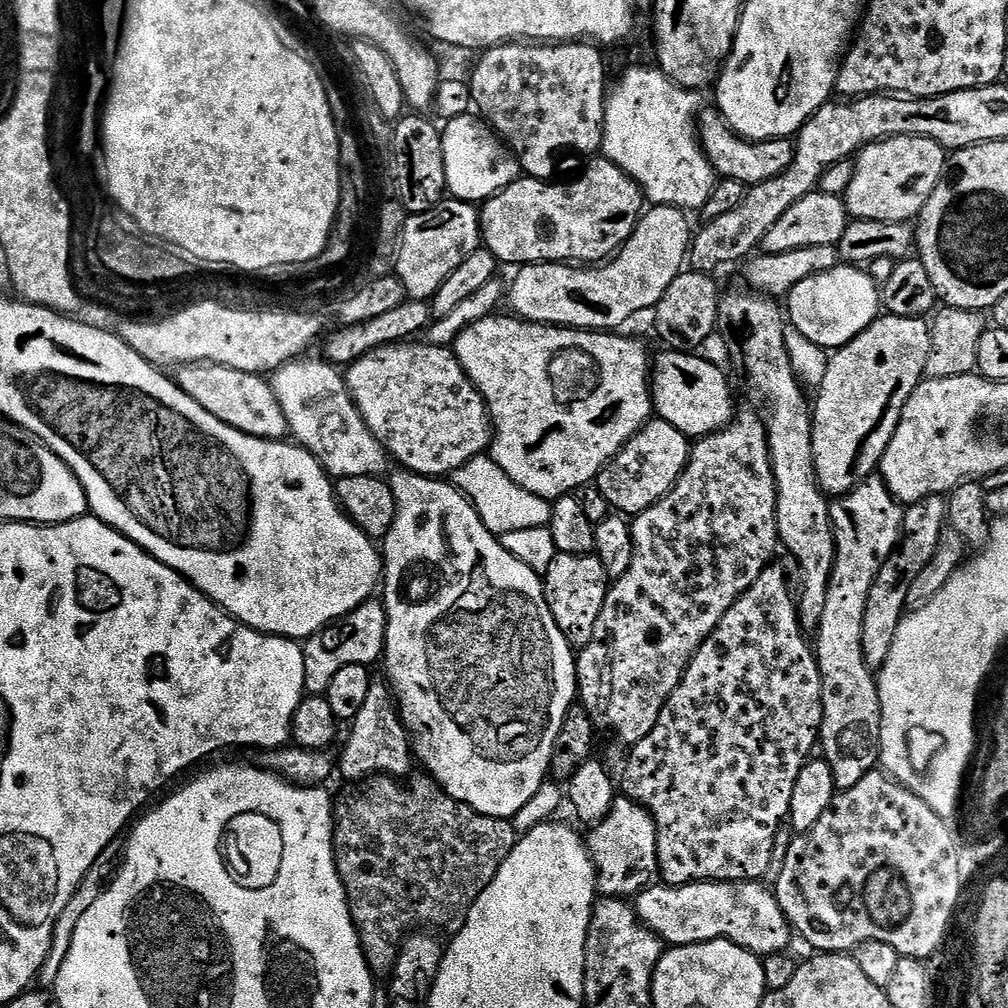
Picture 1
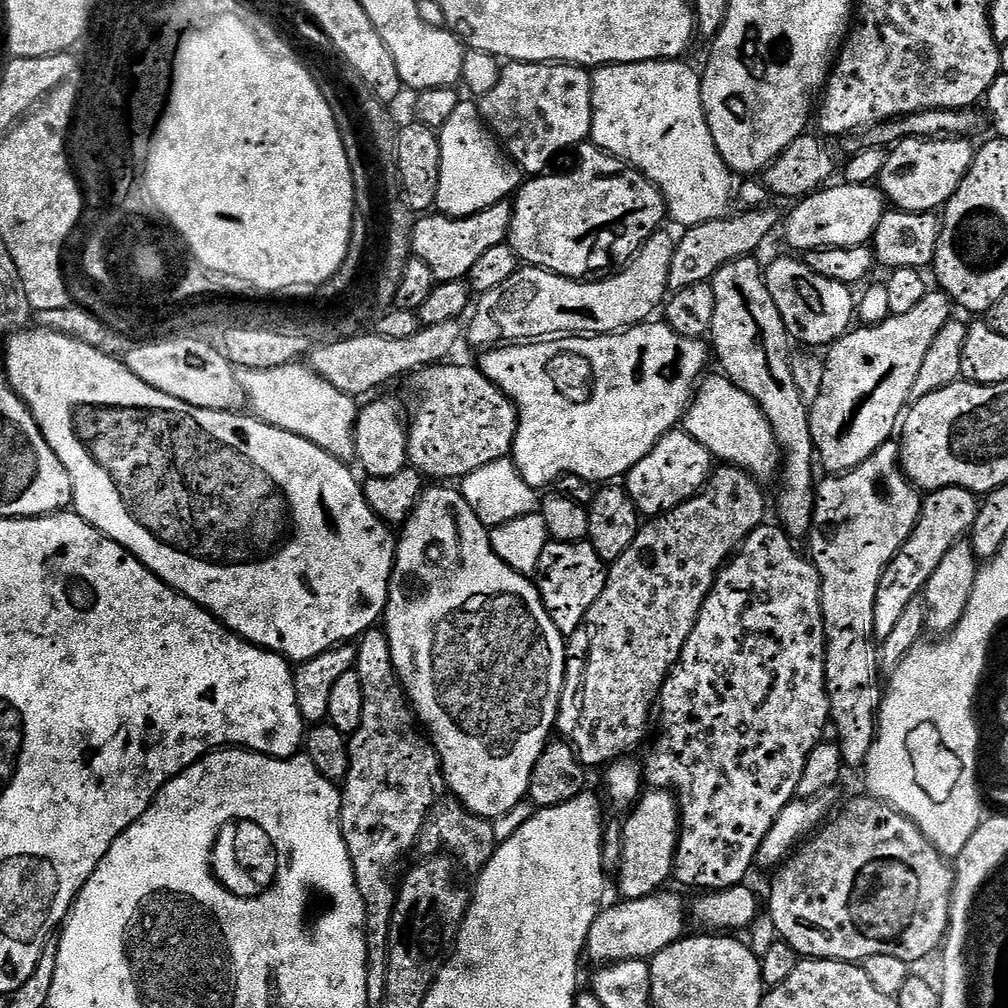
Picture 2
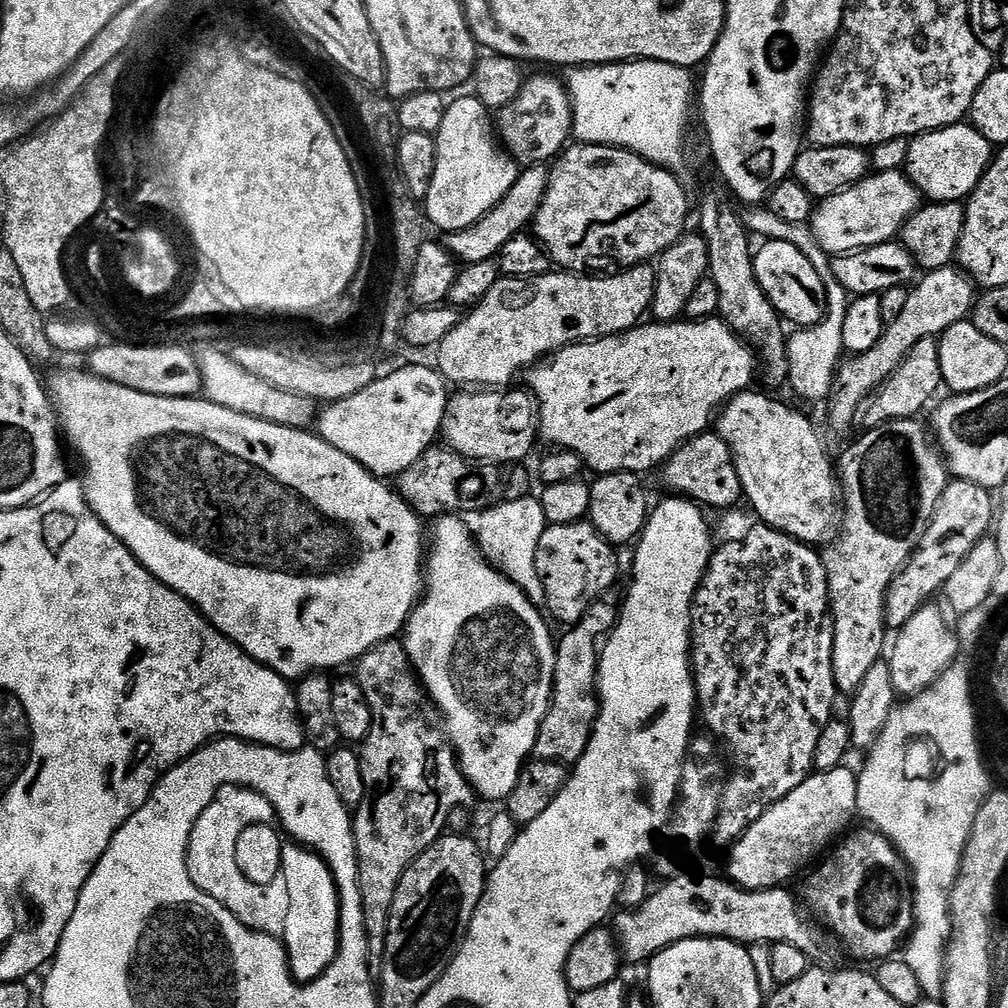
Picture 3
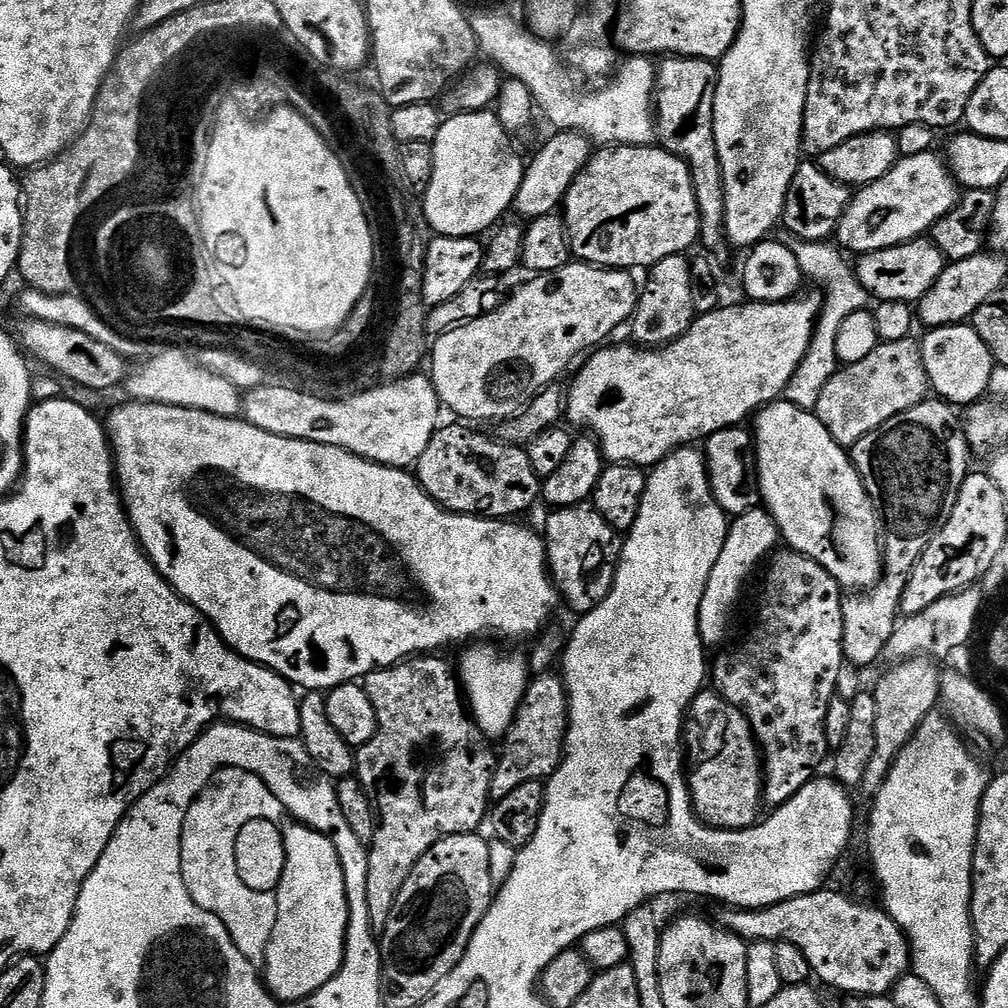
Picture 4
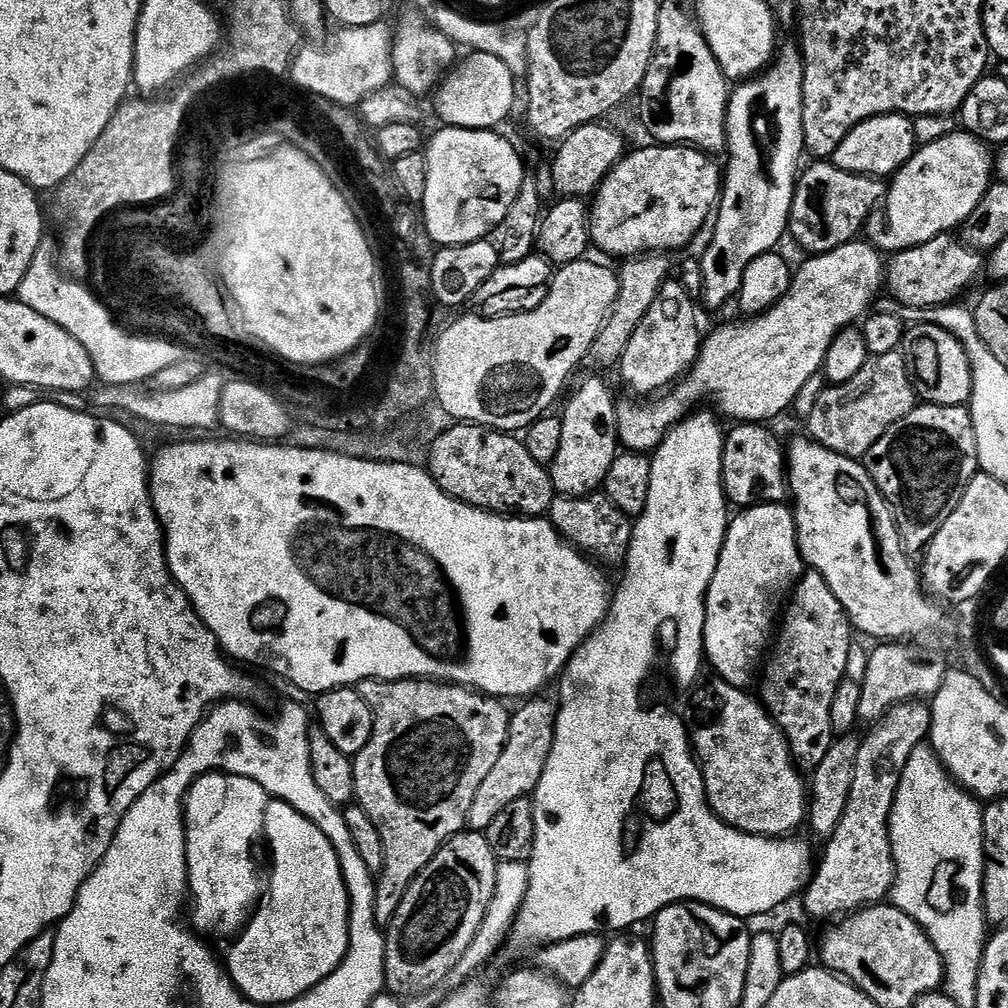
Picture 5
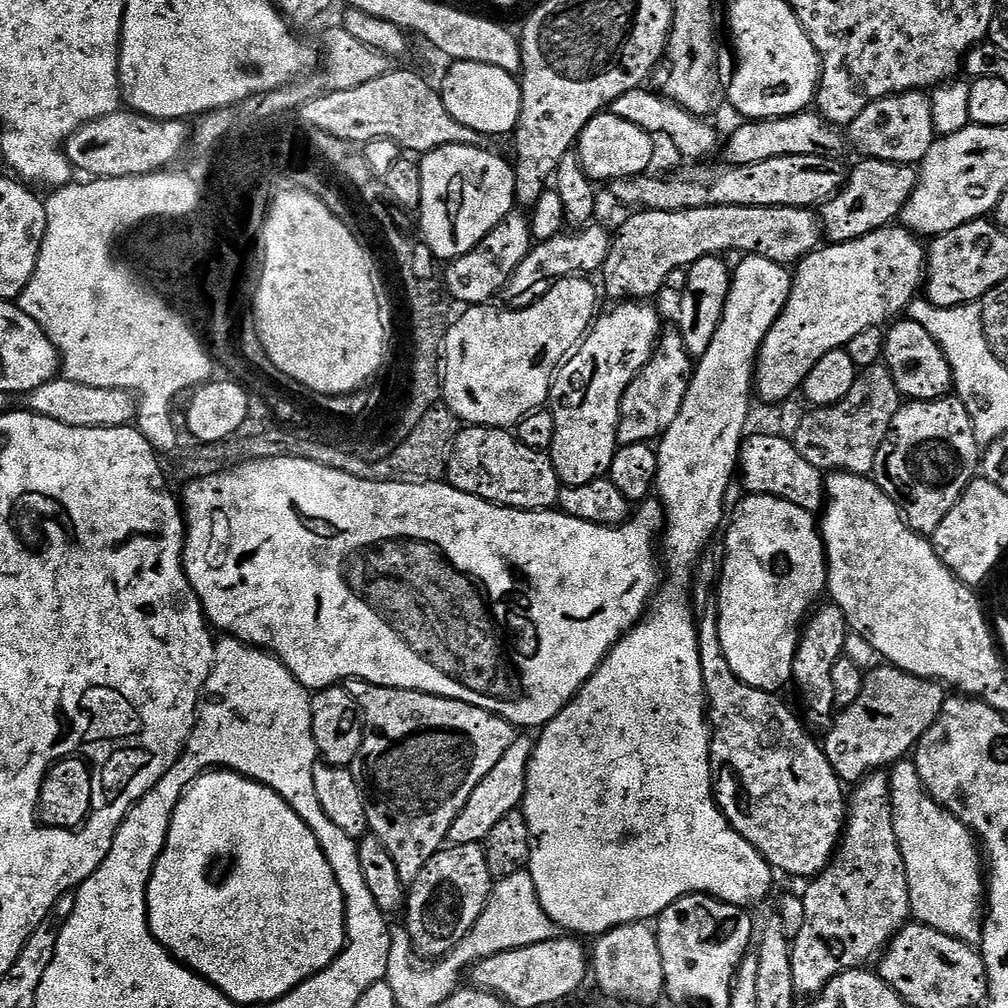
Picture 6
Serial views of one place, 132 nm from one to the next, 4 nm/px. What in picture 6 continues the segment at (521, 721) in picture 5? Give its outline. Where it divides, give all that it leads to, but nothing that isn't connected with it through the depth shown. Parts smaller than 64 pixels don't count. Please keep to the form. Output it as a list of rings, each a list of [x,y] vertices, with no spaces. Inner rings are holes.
[[[520,734],[513,740],[512,745],[502,754],[498,766],[474,786],[474,794],[466,802],[464,809],[454,818],[454,822],[448,831],[447,843],[453,844],[480,844],[506,818],[506,814],[517,811],[523,805],[524,791],[528,785],[528,767],[532,761],[532,750],[534,747],[533,737],[531,735]]]

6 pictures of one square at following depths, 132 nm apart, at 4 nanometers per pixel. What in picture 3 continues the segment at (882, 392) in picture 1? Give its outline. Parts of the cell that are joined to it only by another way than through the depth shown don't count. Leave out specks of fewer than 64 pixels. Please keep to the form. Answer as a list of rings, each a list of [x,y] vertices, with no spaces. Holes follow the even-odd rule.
[[[949,266],[927,273],[923,278],[924,281],[921,279],[909,291],[906,310],[902,310],[894,323],[885,327],[884,337],[878,342],[878,346],[853,355],[841,363],[836,373],[836,383],[832,385],[832,395],[826,401],[828,420],[834,431],[851,430],[852,423],[855,420],[857,423],[858,413],[865,401],[895,372],[919,340],[927,336],[939,337],[950,326],[969,319],[978,299],[978,288],[967,272],[959,267]]]

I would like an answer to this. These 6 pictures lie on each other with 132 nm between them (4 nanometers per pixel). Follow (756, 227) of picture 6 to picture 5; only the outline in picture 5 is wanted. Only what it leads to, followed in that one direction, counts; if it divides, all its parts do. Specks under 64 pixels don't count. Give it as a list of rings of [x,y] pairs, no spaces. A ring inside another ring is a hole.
[[[645,254],[625,259],[621,268],[618,268],[620,285],[618,298],[612,307],[612,313],[605,320],[598,338],[594,338],[594,346],[586,354],[583,367],[588,370],[615,369],[619,365],[622,354],[626,354],[626,346],[630,346],[630,338],[634,338],[634,330],[638,330],[638,322],[646,318],[646,312],[658,298],[658,290],[670,279],[668,272],[669,257],[664,254]]]

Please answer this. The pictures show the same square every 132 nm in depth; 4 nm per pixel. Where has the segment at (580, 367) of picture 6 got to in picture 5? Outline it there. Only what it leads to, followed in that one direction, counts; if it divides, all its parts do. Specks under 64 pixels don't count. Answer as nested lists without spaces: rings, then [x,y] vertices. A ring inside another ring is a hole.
[[[588,374],[588,377],[567,393],[563,401],[562,446],[558,458],[550,465],[553,493],[562,496],[590,496],[599,493],[604,479],[618,454],[618,429],[616,426],[617,397],[612,397],[603,375]]]

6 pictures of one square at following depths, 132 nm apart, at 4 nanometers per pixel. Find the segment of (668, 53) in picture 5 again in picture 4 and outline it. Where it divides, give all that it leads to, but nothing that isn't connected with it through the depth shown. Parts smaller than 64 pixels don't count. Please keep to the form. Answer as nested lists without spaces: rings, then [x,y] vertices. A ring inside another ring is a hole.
[[[668,56],[656,64],[655,139],[659,147],[682,158],[682,162],[686,162],[690,170],[690,178],[694,182],[694,198],[698,198],[699,243],[704,244],[703,251],[713,257],[730,252],[728,235],[724,232],[726,198],[722,162],[718,158],[718,146],[714,142],[714,94],[717,86],[718,68],[711,60],[693,56]]]

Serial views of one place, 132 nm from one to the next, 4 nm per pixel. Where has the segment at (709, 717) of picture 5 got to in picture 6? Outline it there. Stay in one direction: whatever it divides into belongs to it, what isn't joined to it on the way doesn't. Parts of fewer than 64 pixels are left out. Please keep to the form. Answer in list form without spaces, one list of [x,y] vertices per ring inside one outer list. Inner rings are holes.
[[[714,542],[709,545],[701,562],[696,570],[696,581],[694,584],[694,596],[704,602],[704,620],[699,621],[698,631],[700,641],[698,642],[698,650],[700,651],[700,661],[702,662],[702,678],[704,679],[704,695],[706,697],[706,708],[710,713],[710,727],[712,729],[712,786],[716,798],[716,805],[720,807],[724,817],[732,823],[732,828],[738,834],[742,834],[742,838],[746,838],[746,842],[750,842],[750,846],[754,846],[766,858],[766,862],[772,865],[777,873],[785,872],[788,876],[805,876],[811,878],[819,876],[823,872],[825,866],[831,862],[832,857],[836,854],[836,849],[840,843],[840,837],[844,834],[844,822],[846,819],[846,788],[841,780],[836,776],[834,766],[830,766],[830,762],[826,758],[824,749],[819,739],[815,740],[811,736],[813,733],[806,727],[805,721],[800,720],[783,704],[779,699],[779,695],[771,692],[763,692],[754,686],[750,686],[746,682],[742,682],[734,674],[734,670],[730,670],[730,662],[726,662],[726,654],[722,654],[722,642],[720,641],[720,631],[718,630],[718,600],[719,600],[719,584],[721,582],[721,570],[724,567],[724,547],[721,543]]]

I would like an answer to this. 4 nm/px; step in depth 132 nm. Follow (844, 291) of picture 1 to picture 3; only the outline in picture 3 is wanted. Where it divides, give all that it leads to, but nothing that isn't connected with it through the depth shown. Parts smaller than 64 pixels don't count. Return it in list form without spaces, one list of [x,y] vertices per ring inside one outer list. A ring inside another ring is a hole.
[[[764,240],[755,249],[752,261],[754,274],[776,311],[789,325],[807,326],[816,324],[828,309],[828,291],[824,288],[822,278],[814,266],[810,266],[810,258],[798,250],[798,246],[790,246],[790,242]]]

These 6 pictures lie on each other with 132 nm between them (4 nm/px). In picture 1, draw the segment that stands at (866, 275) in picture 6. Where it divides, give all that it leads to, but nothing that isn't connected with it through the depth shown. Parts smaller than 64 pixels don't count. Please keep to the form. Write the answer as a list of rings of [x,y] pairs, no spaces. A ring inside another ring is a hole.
[[[493,314],[482,318],[478,322],[474,322],[470,326],[466,326],[466,330],[462,330],[462,334],[458,334],[454,345],[454,351],[458,362],[462,366],[462,370],[470,378],[470,382],[473,386],[479,390],[484,396],[484,401],[488,407],[488,416],[492,420],[492,427],[494,429],[492,434],[492,443],[490,445],[490,455],[492,461],[497,464],[499,468],[502,469],[506,475],[508,475],[511,480],[518,486],[522,486],[522,490],[530,490],[530,494],[538,494],[544,500],[559,500],[560,497],[575,493],[577,488],[582,487],[583,484],[591,484],[595,481],[596,477],[599,476],[600,472],[615,458],[621,450],[626,446],[626,442],[630,442],[630,438],[637,432],[640,428],[643,428],[649,420],[653,419],[654,409],[652,407],[652,389],[650,387],[650,356],[648,360],[648,348],[640,340],[635,340],[632,336],[620,336],[624,334],[613,334],[608,330],[581,330],[578,328],[562,328],[559,326],[553,326],[551,324],[534,324],[526,320],[521,320],[515,315],[507,314],[508,316],[500,316],[501,314]]]

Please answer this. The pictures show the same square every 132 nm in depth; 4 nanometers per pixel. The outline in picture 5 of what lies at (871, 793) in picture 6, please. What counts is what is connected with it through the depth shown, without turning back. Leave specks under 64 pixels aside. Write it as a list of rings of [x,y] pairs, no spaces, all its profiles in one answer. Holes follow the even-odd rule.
[[[909,702],[891,708],[877,720],[868,737],[860,741],[857,766],[854,769],[854,784],[850,787],[849,801],[845,813],[842,814],[837,828],[823,845],[824,857],[819,857],[814,868],[814,875],[806,885],[803,893],[804,908],[816,920],[843,918],[851,913],[859,912],[873,904],[881,903],[891,893],[892,884],[896,881],[896,863],[890,842],[888,819],[894,806],[894,798],[898,794],[898,786],[902,782],[902,774],[906,770],[906,762],[910,762],[910,754],[921,747],[929,739],[932,730],[932,710],[927,703]]]

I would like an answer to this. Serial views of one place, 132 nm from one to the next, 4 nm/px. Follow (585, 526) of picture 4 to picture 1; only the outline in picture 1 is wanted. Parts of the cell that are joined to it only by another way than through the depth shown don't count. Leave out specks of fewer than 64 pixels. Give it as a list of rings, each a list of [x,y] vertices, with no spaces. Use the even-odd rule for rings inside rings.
[[[557,552],[554,562],[550,562],[550,570],[543,573],[542,579],[544,597],[558,630],[562,630],[566,642],[572,649],[587,648],[594,634],[594,626],[598,622],[598,614],[602,614],[602,606],[606,602],[606,594],[610,587],[606,570],[602,570],[602,562],[594,554],[575,556]]]

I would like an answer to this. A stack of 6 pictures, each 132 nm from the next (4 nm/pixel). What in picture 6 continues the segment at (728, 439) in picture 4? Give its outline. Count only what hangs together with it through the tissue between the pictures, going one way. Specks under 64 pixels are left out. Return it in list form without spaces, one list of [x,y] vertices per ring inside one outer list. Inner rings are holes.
[[[760,432],[757,436],[749,435],[740,445],[738,480],[743,484],[745,493],[782,498],[786,502],[794,502],[794,506],[802,506],[802,510],[816,514],[824,507],[825,479],[825,473],[810,466],[810,462],[798,454],[795,443],[782,435],[771,436],[768,432]]]

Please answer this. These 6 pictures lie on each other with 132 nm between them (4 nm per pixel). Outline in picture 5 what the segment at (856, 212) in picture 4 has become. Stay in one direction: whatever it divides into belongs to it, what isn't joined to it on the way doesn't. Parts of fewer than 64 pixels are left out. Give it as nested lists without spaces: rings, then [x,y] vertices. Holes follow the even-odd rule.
[[[967,130],[951,132],[946,138],[938,138],[938,142],[930,142],[917,147],[914,155],[908,159],[908,163],[904,164],[899,172],[891,177],[880,207],[868,217],[867,239],[881,253],[895,254],[918,246],[922,242],[930,242],[930,238],[938,238],[944,232],[959,229],[964,220],[970,218],[970,214],[974,214],[978,202],[982,202],[982,198],[993,180],[993,149]]]

